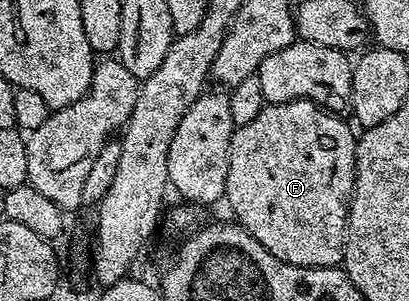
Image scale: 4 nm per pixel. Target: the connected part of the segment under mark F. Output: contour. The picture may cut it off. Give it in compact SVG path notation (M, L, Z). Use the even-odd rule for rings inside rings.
M292 100L282 104L266 104L258 116L242 128L234 127L231 138L231 154L227 166L227 186L224 199L229 200L229 208L234 212L236 223L245 228L268 252L275 254L288 264L308 268L335 268L345 259L345 230L349 219L349 200L353 197L353 183L357 169L357 136L344 124L340 115L326 112L324 108L310 100Z

